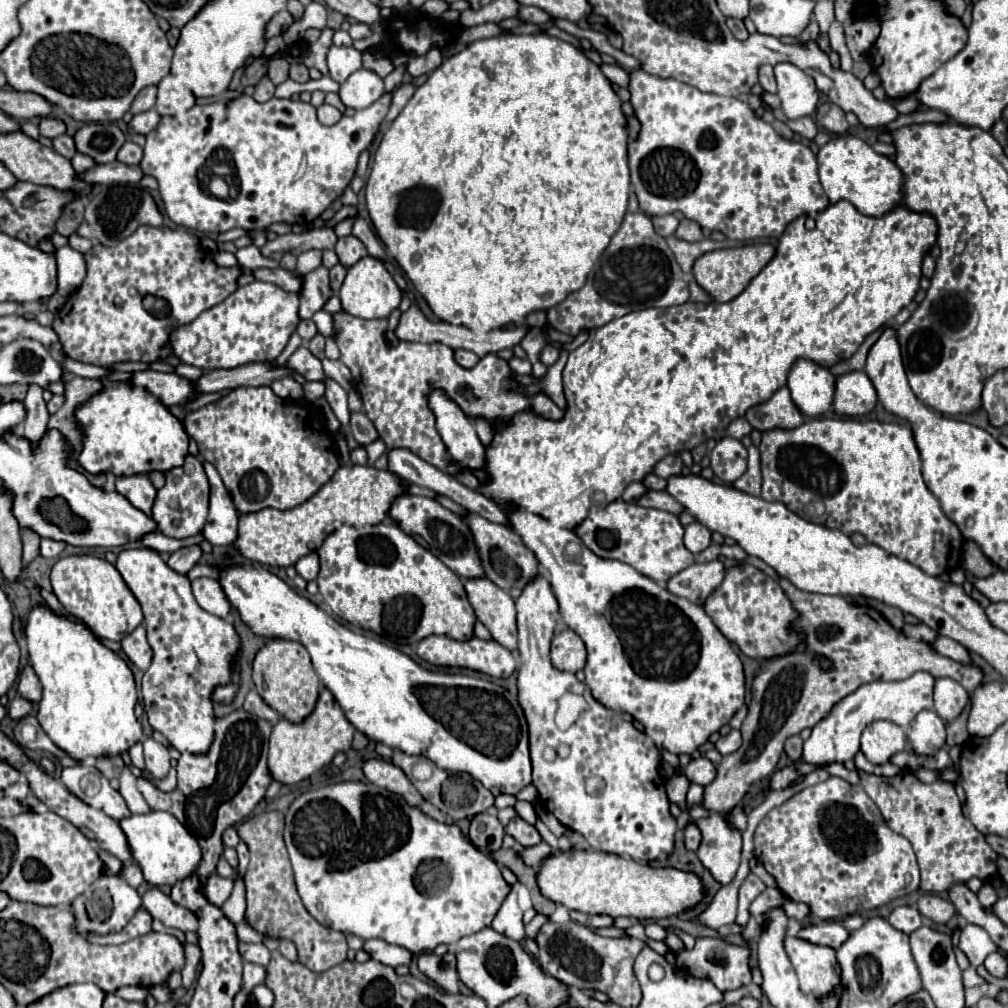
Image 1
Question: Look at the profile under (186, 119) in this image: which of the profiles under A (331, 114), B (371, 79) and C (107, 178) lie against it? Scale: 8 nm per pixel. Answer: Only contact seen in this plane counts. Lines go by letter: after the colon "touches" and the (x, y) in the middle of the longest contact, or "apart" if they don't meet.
A: touches (325, 124)
B: touches (371, 104)
C: touches (142, 170)

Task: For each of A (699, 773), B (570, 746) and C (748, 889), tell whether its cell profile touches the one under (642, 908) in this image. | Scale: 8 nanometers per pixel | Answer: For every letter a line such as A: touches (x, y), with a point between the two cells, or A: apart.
A: apart
B: touches (606, 852)
C: apart

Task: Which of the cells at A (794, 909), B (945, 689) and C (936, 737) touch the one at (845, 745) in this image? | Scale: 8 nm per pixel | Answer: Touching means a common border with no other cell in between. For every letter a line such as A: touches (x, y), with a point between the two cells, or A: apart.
A: apart
B: touches (932, 693)
C: touches (916, 715)

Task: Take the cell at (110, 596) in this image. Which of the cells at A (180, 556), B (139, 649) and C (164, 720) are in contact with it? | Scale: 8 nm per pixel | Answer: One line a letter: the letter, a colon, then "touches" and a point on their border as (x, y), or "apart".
A: apart
B: touches (132, 631)
C: touches (138, 602)

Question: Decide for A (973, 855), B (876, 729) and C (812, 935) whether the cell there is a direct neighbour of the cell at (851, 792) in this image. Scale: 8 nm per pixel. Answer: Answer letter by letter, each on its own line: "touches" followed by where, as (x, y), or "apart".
A: touches (894, 831)
B: apart
C: touches (830, 921)

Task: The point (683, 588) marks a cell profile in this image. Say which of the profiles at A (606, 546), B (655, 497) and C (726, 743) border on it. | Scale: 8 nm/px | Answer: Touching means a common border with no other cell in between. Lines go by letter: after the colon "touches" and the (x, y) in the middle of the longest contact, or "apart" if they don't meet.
A: touches (679, 572)
B: apart
C: apart

